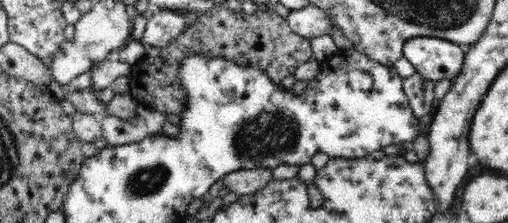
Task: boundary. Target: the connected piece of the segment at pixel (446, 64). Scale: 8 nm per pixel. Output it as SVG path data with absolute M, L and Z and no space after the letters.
M423 36L407 40L402 53L415 71L432 81L455 78L464 61L464 48L450 40Z

